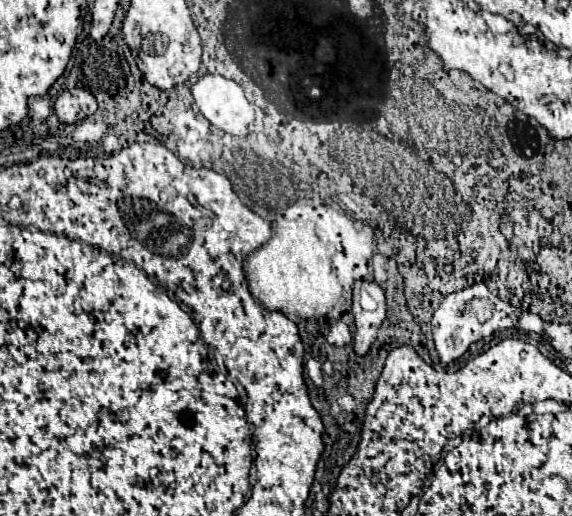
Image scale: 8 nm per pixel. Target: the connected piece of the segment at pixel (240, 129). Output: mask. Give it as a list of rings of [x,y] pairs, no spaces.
[[[202,74],[196,78],[196,82],[192,84],[192,96],[196,106],[200,108],[200,112],[220,130],[230,132],[234,136],[246,136],[248,134],[248,126],[254,122],[254,110],[252,104],[246,100],[244,90],[240,84],[236,84],[234,80],[228,80],[220,74]]]

